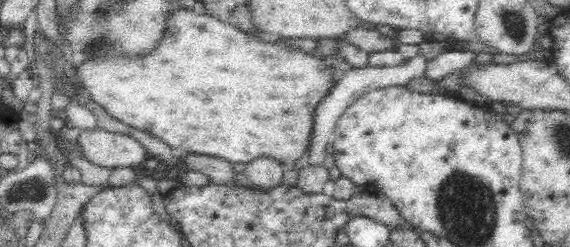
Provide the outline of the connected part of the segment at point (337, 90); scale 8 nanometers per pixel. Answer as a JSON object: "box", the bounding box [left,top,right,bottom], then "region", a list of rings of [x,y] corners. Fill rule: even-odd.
{"box":[292,55,427,172],"region":[[[416,55],[414,58],[391,67],[372,67],[365,64],[360,68],[353,68],[347,72],[343,72],[342,78],[334,81],[334,86],[325,94],[325,98],[317,104],[313,112],[313,130],[310,131],[309,150],[301,156],[300,159],[292,166],[296,172],[302,172],[306,166],[318,168],[326,158],[326,148],[332,143],[332,137],[335,134],[336,123],[343,112],[350,104],[358,100],[360,96],[364,96],[370,90],[378,90],[378,88],[388,88],[394,86],[404,86],[409,80],[425,76],[427,70],[427,62],[424,57]]]}

